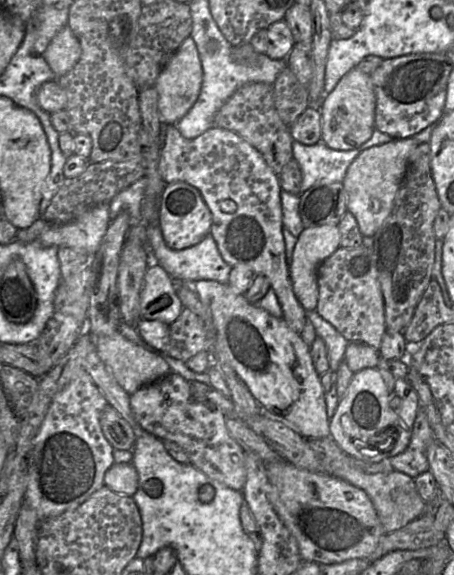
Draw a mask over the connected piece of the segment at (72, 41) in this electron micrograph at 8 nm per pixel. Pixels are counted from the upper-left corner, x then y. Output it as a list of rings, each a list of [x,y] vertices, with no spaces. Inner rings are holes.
[[[66,25],[50,41],[45,50],[45,59],[59,78],[68,73],[81,56],[81,46],[71,28]]]

